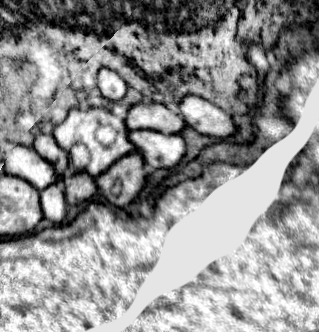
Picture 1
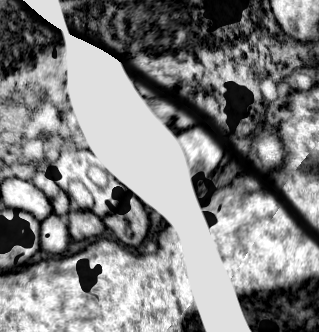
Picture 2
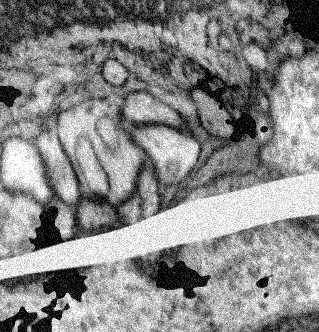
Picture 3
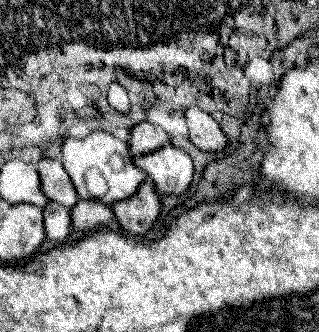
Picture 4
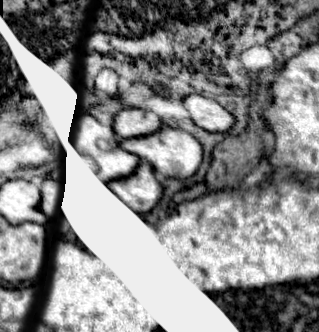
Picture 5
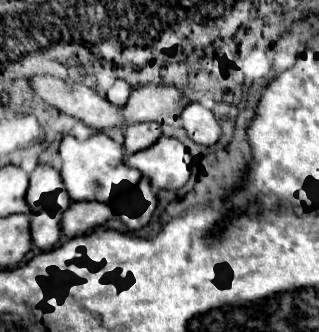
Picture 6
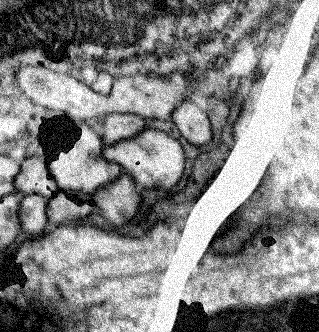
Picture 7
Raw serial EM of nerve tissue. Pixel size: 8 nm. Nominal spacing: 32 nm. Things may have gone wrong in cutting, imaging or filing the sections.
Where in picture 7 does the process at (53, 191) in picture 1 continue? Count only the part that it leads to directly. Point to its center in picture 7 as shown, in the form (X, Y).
(33, 215)

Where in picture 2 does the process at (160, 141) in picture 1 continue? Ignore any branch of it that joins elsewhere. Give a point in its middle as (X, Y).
(206, 151)

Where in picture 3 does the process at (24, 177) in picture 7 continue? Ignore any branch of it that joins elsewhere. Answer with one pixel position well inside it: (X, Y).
(62, 175)

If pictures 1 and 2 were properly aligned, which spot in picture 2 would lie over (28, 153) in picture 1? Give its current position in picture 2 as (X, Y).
(28, 187)

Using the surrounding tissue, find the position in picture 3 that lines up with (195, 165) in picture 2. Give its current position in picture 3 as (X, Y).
(169, 168)

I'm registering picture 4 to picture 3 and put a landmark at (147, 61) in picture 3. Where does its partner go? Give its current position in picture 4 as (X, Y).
(150, 88)

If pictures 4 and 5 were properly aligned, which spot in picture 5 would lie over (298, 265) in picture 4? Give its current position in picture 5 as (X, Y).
(306, 252)

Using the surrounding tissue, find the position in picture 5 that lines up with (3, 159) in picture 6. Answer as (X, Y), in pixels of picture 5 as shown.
(8, 175)

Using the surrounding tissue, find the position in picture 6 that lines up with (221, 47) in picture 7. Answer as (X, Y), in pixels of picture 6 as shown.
(232, 50)

